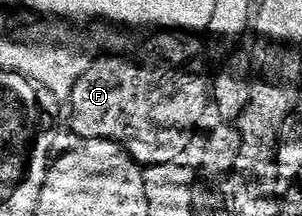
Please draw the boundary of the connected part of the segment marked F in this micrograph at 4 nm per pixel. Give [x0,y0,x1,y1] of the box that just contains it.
[67,31,210,165]

